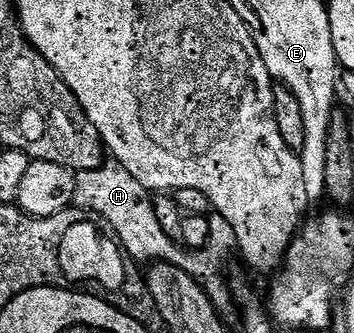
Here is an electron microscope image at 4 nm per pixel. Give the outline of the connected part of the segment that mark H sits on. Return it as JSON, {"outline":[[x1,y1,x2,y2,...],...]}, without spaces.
{"outline":[[114,161,104,162,96,171,78,172,75,197,79,207,90,212,92,216,100,215,105,222,111,223,115,230,114,238,132,260,143,265,172,263,174,267,180,267,185,273,202,282,203,290,207,292,216,311,226,313,233,307,232,292,229,287,227,291,227,283,223,280,223,258,227,255,227,246,232,246,235,234,225,217,217,214,210,216,211,242,202,251,192,251,174,243,169,237,165,237,160,222,154,217,152,192,145,185,141,185,141,181,137,181,137,177,129,173,129,169]]}

